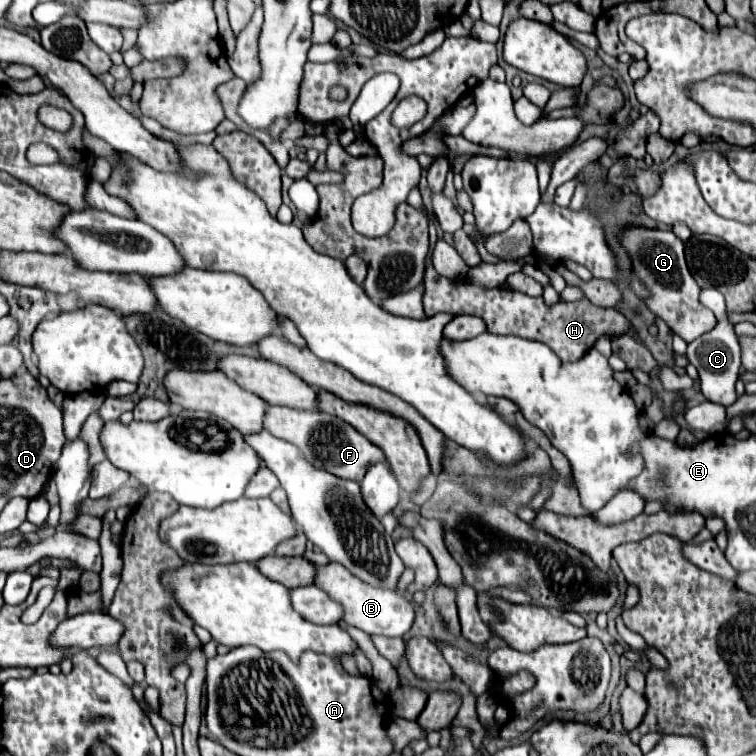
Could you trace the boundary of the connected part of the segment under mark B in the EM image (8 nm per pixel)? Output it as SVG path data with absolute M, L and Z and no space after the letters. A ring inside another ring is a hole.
M329 562L325 566L315 564L315 580L313 584L327 592L331 600L337 600L343 606L343 620L367 634L383 634L383 636L403 636L409 632L415 610L409 600L405 600L399 592L389 592L383 588L369 588L363 580L357 580L345 566L339 562Z

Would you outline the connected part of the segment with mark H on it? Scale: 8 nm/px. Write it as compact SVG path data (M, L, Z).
M431 264L425 270L423 306L425 306L427 316L435 316L437 312L481 316L487 324L487 332L543 342L559 356L561 362L575 362L585 354L585 350L589 350L597 342L597 338L621 336L621 334L627 334L631 328L631 324L627 322L623 314L615 312L613 308L593 306L589 300L557 302L553 308L549 308L545 306L543 298L533 298L521 292L509 292L503 288L485 290L479 286L473 286L467 280L459 282L459 280L441 278Z

